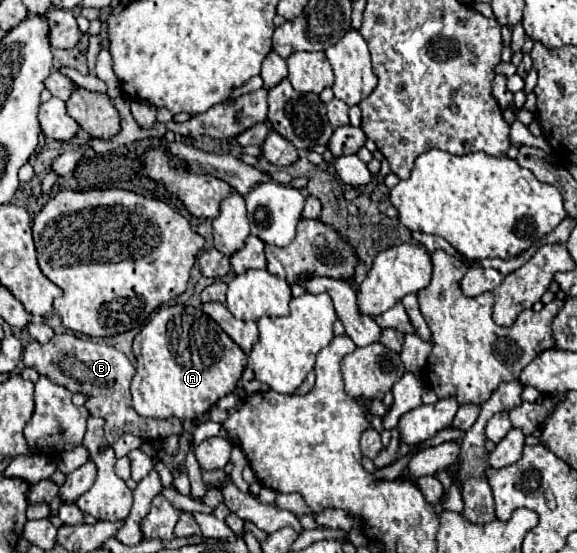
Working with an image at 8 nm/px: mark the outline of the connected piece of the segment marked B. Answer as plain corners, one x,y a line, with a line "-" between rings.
55,335
47,345
41,345
37,341
31,341
23,351
23,363
25,367
35,369
39,375
49,377
53,383
69,389
71,393
83,393
87,397
85,407
93,417
99,417
105,421
105,441
107,445
113,445
119,435
125,431
139,435
143,441
157,441
167,439
173,433
183,431
183,423
177,417
169,419
149,419
141,417
133,405
131,405
131,379
135,375
135,367
131,361
117,351
115,347
109,347
105,343
97,343
89,337
75,337
75,335

